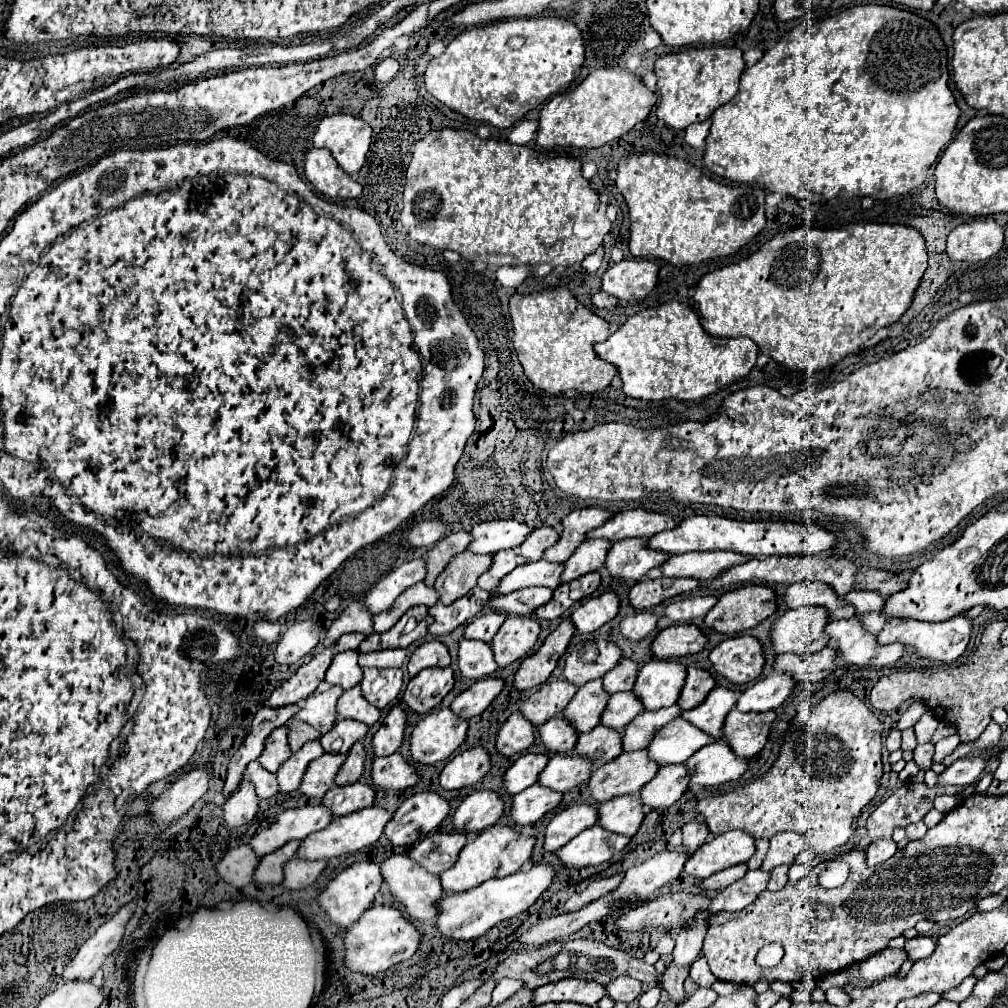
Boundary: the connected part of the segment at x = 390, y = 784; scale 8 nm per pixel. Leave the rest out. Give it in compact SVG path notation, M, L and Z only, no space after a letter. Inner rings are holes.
M396 752L390 756L374 758L372 762L372 782L384 790L404 790L414 786L418 780L416 770Z

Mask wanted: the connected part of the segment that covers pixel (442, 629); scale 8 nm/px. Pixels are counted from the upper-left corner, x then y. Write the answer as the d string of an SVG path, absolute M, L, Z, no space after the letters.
M472 588L466 596L458 598L458 602L452 602L448 606L442 604L434 604L432 608L428 608L428 632L430 634L448 634L452 630L456 630L458 626L466 624L470 618L476 618L486 602L488 602L490 594L486 590L480 588Z

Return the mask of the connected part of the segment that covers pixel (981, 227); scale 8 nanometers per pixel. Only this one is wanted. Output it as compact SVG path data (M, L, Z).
M978 218L956 226L948 234L946 254L950 260L980 262L996 256L1004 244L1004 230L992 218Z

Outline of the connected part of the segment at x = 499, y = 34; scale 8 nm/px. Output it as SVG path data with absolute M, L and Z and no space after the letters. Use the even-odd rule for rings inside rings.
M510 18L460 32L440 58L430 60L424 82L444 106L496 128L510 128L546 98L564 92L582 64L584 40L572 20Z

